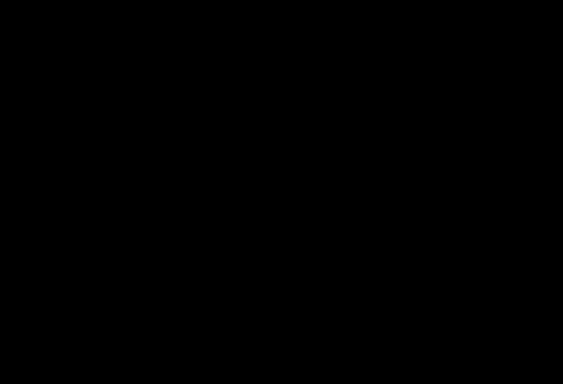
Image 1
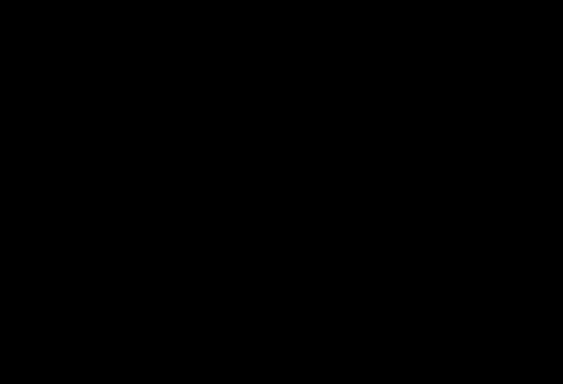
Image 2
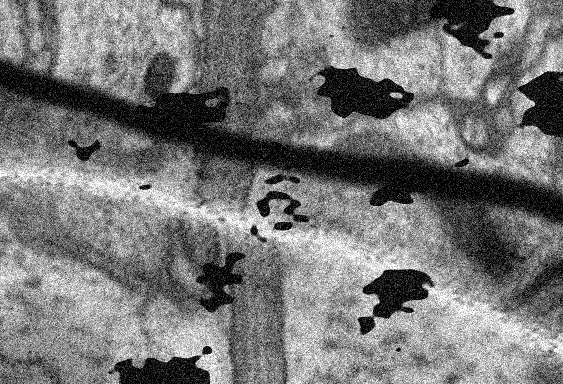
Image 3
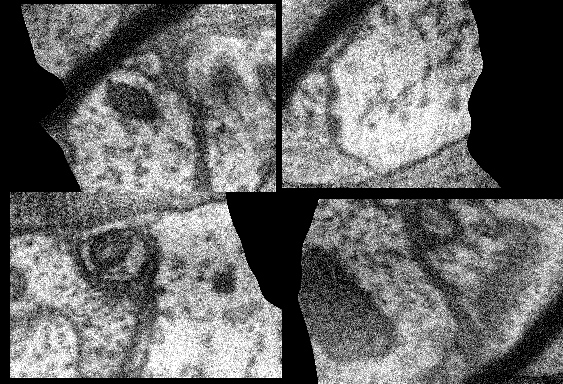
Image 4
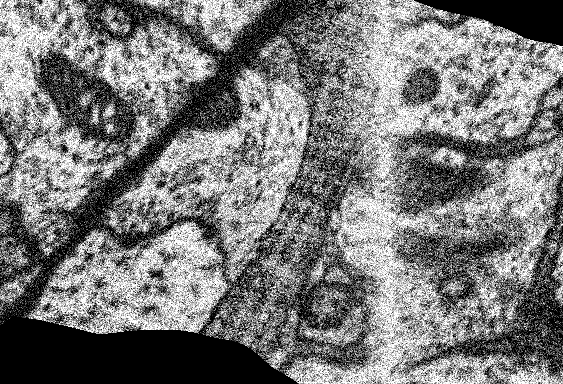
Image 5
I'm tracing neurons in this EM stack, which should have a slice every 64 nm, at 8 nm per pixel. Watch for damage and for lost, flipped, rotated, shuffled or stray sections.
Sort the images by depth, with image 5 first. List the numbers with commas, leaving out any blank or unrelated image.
5, 3, 4

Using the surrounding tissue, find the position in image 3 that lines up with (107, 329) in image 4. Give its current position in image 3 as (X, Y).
(127, 231)

